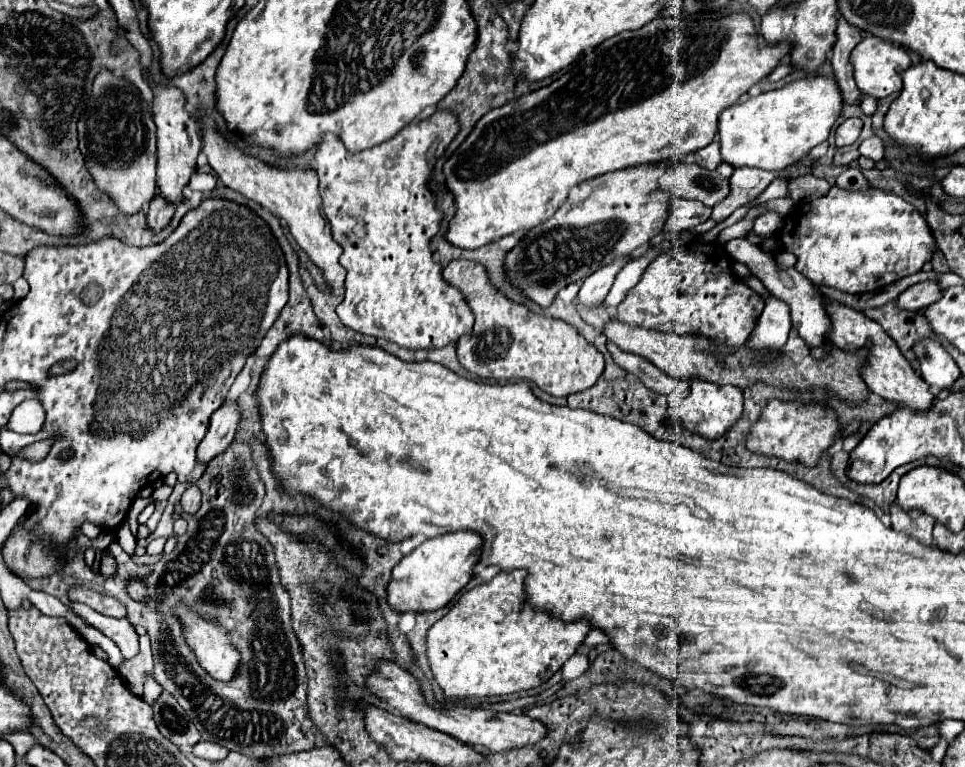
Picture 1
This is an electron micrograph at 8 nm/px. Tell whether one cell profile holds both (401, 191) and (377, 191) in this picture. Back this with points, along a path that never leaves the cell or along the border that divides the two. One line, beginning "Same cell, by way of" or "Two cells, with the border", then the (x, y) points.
Same cell, by way of (390, 191)

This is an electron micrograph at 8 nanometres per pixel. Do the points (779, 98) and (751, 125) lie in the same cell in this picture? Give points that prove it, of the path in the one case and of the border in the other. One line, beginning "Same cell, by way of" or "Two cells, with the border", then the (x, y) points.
Same cell, by way of (773, 115)

